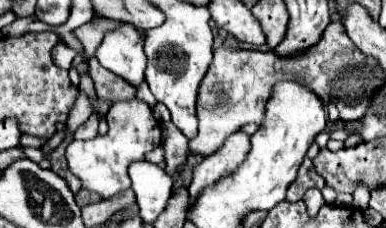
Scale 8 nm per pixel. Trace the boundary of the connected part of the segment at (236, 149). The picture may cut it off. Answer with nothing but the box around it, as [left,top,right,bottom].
[188,131,250,197]

